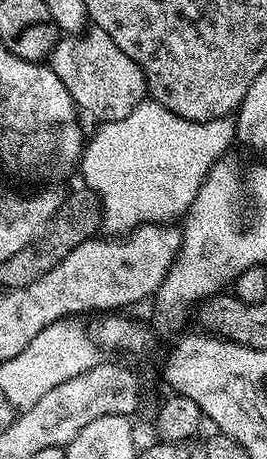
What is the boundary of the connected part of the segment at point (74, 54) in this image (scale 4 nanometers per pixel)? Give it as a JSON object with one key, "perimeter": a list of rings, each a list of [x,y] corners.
{"perimeter":[[[91,25],[89,29],[77,36],[59,37],[52,48],[48,65],[56,76],[60,76],[60,84],[68,88],[75,106],[79,111],[98,118],[99,123],[112,120],[124,120],[136,104],[147,101],[146,81],[142,69],[136,65],[120,48],[116,48],[116,40],[104,32],[104,28]]]}

